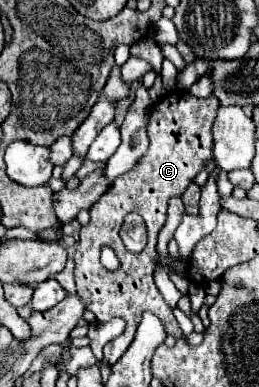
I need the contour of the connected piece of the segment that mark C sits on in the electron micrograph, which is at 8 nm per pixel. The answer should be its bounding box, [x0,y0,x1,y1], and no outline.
[75,90,219,364]

